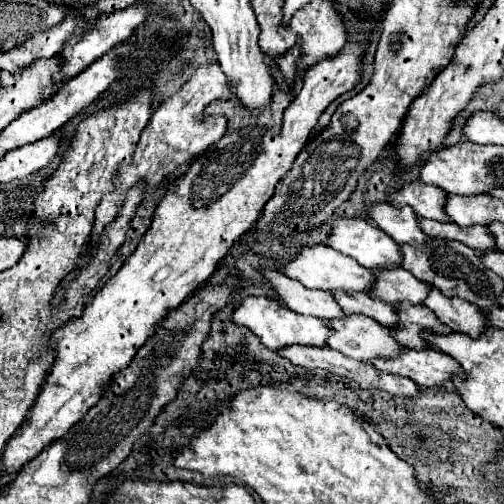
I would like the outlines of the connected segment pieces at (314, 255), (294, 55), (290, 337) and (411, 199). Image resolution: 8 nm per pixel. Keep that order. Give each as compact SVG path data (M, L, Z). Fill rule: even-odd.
M304 246L298 256L282 268L282 274L302 282L308 288L316 288L316 290L324 290L324 292L336 292L342 290L346 294L354 294L354 292L370 292L374 288L376 282L376 274L368 268L362 268L356 260L352 260L350 256L344 256L328 246Z
M294 46L290 52L286 52L286 54L278 60L278 66L280 66L280 70L284 72L286 80L292 80L292 78L296 76L296 60L298 60L298 56L300 56L300 48Z
M252 296L246 298L236 310L234 310L234 318L232 318L238 326L246 326L250 328L256 336L260 336L262 344L274 352L278 352L280 348L288 348L294 344L300 346L314 346L314 348L326 348L328 346L328 336L332 334L332 328L322 322L320 318L312 318L312 316L300 316L296 312L292 312L286 306L280 306L274 300L268 300L264 296Z
M412 182L412 184L404 184L402 190L392 194L390 202L396 208L410 206L422 218L432 218L438 222L452 222L452 218L444 212L446 198L448 194L436 186L430 186L424 182Z

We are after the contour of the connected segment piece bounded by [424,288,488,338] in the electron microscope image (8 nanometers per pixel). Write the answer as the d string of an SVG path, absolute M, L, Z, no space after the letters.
M436 288L428 292L424 306L430 308L442 324L472 338L478 338L482 330L488 326L488 318L484 310L478 310L474 304L468 304L466 300L460 298L446 298Z

